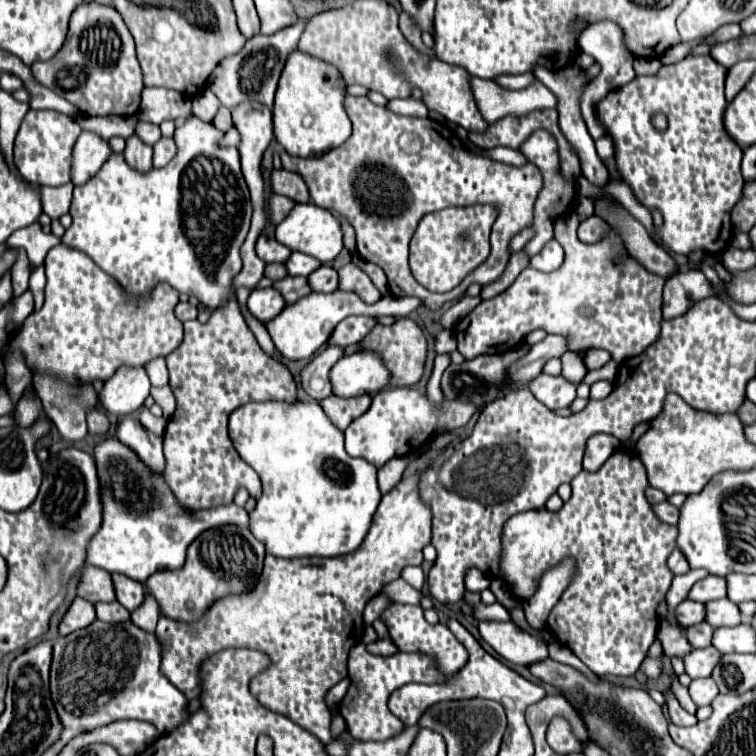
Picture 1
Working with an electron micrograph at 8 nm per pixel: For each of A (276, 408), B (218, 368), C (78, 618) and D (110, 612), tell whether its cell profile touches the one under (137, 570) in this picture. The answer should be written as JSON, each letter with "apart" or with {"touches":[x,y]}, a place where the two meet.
{"A":{"touches":[249,519]},"B":{"touches":[183,504]},"C":"apart","D":"apart"}

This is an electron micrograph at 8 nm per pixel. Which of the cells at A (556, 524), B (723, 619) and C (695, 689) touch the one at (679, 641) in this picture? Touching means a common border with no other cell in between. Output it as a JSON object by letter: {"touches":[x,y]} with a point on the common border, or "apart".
{"A":{"touches":[657,628]},"B":"apart","C":"apart"}

